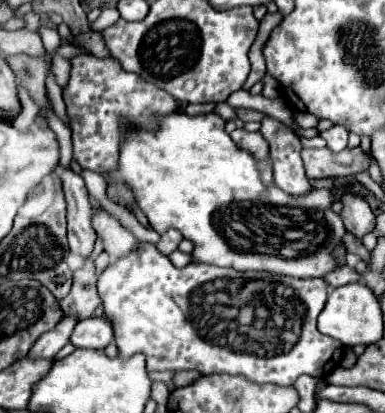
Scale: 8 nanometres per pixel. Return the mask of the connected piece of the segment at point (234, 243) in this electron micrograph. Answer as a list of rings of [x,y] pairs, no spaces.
[[[172,113],[160,119],[156,133],[130,131],[122,141],[120,169],[114,171],[114,179],[122,179],[134,191],[138,207],[144,211],[154,231],[164,233],[176,229],[184,239],[194,243],[194,251],[190,253],[192,263],[232,267],[236,271],[268,271],[298,279],[324,277],[334,271],[338,263],[334,263],[332,253],[346,235],[340,215],[332,211],[336,199],[334,191],[312,187],[306,195],[296,197],[286,195],[276,185],[266,187],[260,179],[258,161],[230,139],[224,125],[226,121],[216,113],[198,117]]]

